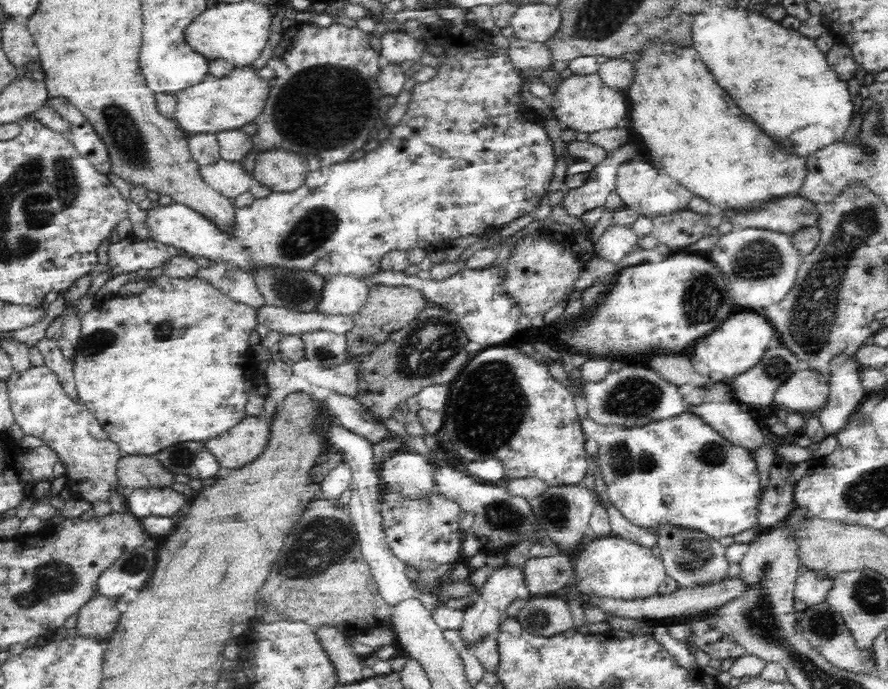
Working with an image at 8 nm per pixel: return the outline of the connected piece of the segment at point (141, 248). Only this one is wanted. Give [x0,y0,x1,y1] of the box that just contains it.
[107,235,180,277]

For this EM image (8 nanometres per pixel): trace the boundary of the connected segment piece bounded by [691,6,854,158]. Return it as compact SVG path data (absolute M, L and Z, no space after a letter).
M710 6L706 12L696 14L696 18L694 18L694 22L692 22L691 26L691 35L693 48L698 52L699 58L704 62L704 65L706 65L708 70L714 75L716 82L736 100L736 104L740 106L740 110L742 110L744 114L748 114L748 116L776 142L777 147L783 148L789 153L807 158L812 153L815 153L825 146L842 142L846 130L848 130L848 126L850 126L850 122L852 122L854 103L852 102L850 91L848 91L847 81L838 78L836 71L828 64L825 54L818 50L815 40L800 34L799 30L785 28L779 21L774 22L771 18L762 16L760 12L746 10L746 8L724 8L724 6Z

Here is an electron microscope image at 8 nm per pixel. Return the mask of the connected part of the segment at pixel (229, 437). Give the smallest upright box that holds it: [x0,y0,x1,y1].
[205,415,270,473]

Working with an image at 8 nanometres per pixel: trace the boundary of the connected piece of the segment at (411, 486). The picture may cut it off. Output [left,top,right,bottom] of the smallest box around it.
[380,449,437,498]

